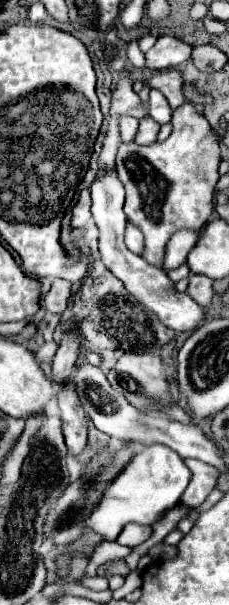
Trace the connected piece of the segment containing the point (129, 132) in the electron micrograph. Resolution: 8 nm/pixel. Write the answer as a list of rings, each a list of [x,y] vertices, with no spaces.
[[[122,116],[118,122],[120,122],[118,126],[120,126],[120,138],[122,138],[122,142],[134,140],[136,128],[138,128],[138,120],[132,118],[132,116]]]

